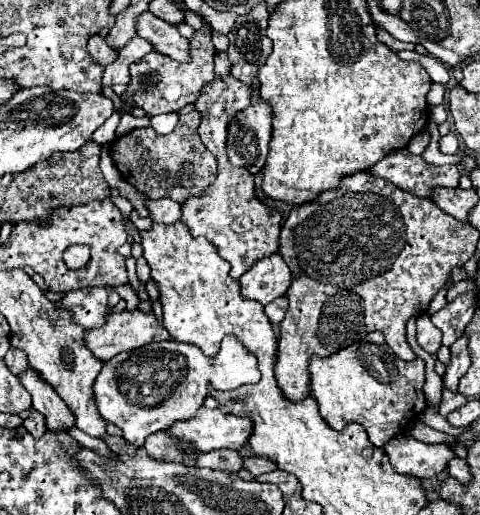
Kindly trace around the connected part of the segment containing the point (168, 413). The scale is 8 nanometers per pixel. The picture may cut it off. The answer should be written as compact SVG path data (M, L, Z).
M225 336L221 342L219 354L209 360L203 356L203 352L197 346L175 342L175 340L165 340L165 342L155 342L141 346L139 350L129 350L121 352L115 358L103 362L103 370L99 372L99 378L95 378L93 386L93 396L95 396L95 406L99 414L119 426L123 430L123 438L135 446L143 446L145 438L153 432L165 430L177 420L187 420L195 414L195 410L203 404L203 398L207 396L207 386L211 384L217 390L231 390L239 388L243 384L255 384L259 380L259 370L257 370L257 358L247 352L247 348L233 336Z

